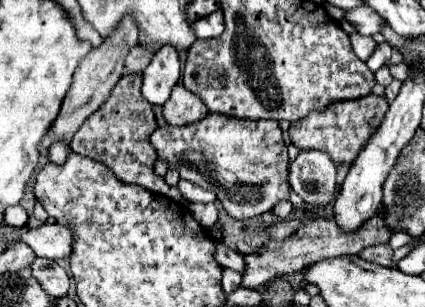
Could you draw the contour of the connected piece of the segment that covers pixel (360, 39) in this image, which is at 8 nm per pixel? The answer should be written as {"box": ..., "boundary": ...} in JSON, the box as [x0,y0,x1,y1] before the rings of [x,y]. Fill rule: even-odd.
{"box":[348,32,376,60],"boundary":[[[352,32],[348,34],[350,36],[350,42],[352,42],[352,48],[356,52],[356,56],[360,60],[368,60],[368,56],[374,52],[376,48],[376,42],[370,38],[370,36],[360,36],[358,32]]]}

